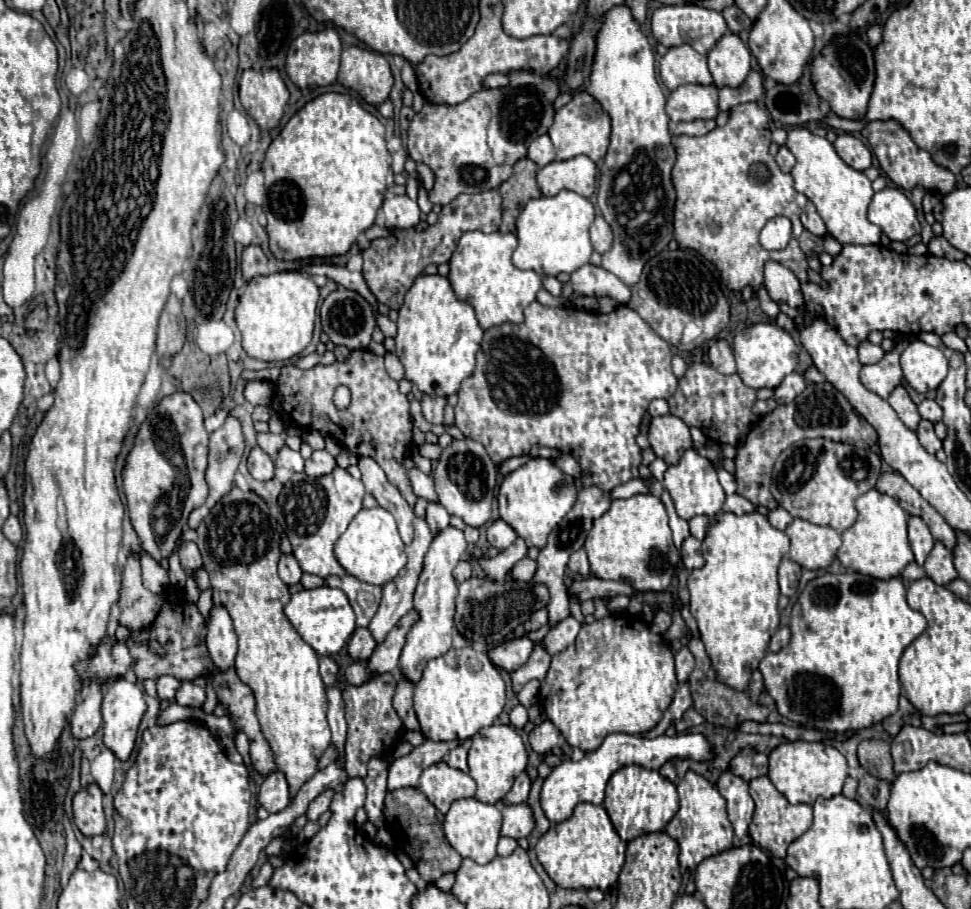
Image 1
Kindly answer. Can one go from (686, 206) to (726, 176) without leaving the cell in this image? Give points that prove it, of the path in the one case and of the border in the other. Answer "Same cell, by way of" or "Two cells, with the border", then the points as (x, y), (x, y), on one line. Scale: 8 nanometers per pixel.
Same cell, by way of (699, 203), (705, 189)

